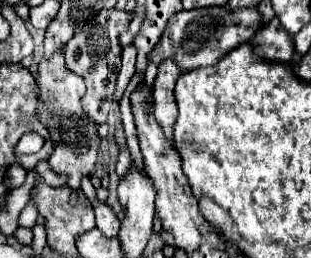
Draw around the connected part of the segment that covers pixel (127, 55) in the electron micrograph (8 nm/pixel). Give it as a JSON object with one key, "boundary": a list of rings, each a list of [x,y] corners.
{"boundary":[[[134,41],[128,43],[124,47],[124,53],[122,53],[122,67],[120,67],[120,73],[118,73],[118,87],[116,87],[116,99],[122,99],[126,87],[128,87],[128,81],[130,77],[134,75],[136,71],[136,49],[134,49]]]}

